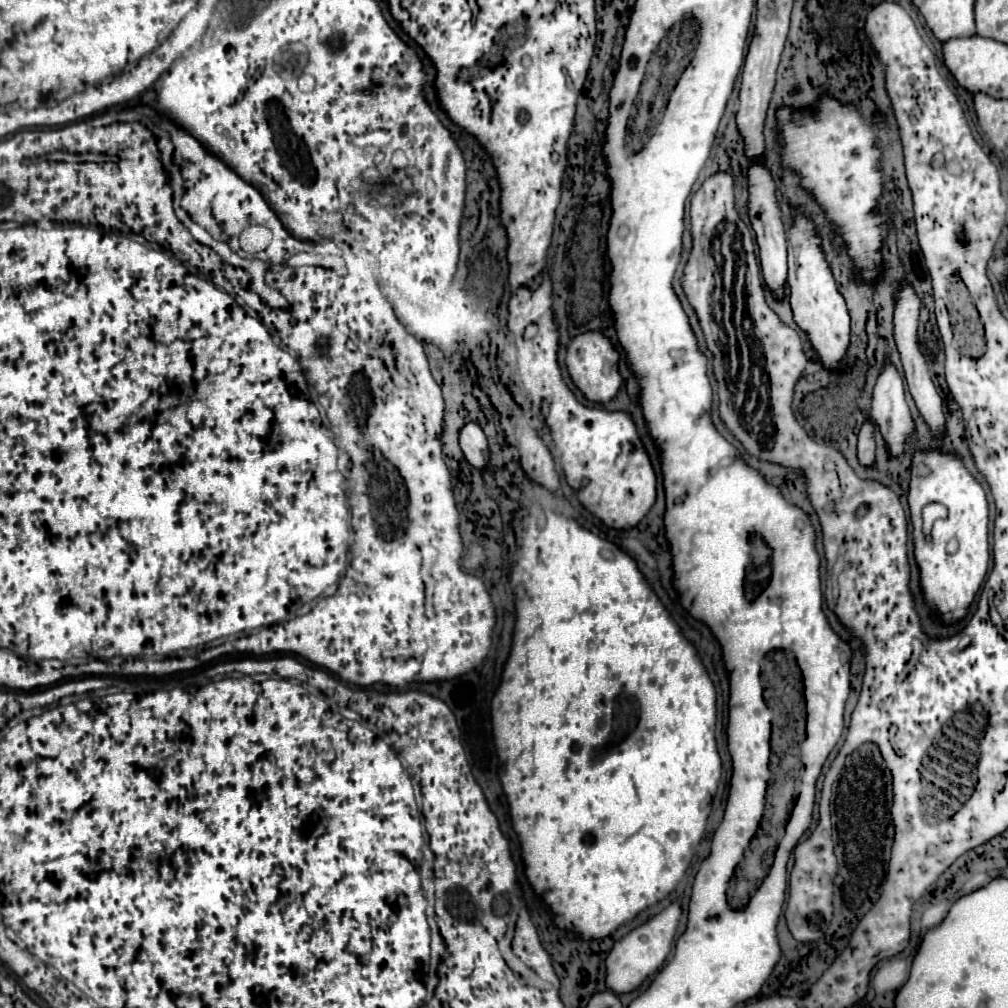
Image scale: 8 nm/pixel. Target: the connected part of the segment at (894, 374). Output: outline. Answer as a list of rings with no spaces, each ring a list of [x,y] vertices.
[[[885,360],[875,382],[871,418],[879,426],[891,454],[901,456],[907,438],[913,438],[913,420],[903,394],[903,374],[891,360]]]

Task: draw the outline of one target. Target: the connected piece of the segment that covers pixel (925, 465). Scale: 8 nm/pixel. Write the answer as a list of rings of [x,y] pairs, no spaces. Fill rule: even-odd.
[[[941,448],[917,450],[911,458],[909,508],[915,528],[915,560],[921,570],[925,602],[933,606],[945,622],[955,622],[967,614],[989,566],[989,504],[985,488],[969,474],[959,454]],[[929,502],[939,502],[949,512],[947,518],[933,524],[933,540],[925,538],[919,522],[919,512]],[[951,538],[959,542],[955,554],[945,550]]]

